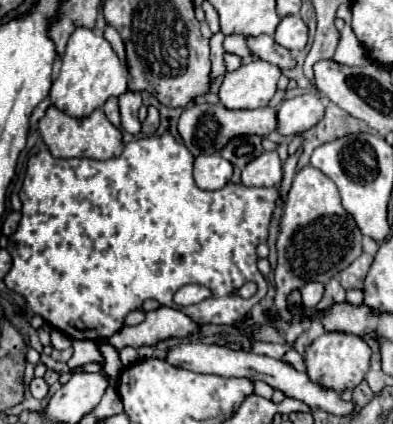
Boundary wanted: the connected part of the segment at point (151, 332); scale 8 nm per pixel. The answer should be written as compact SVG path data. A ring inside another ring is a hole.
M159 307L151 313L145 313L143 323L135 325L135 327L119 329L109 339L109 343L115 343L117 349L123 349L127 345L139 349L143 345L153 345L153 343L169 339L169 337L183 339L197 329L199 329L199 325L185 313L171 309L171 307Z

